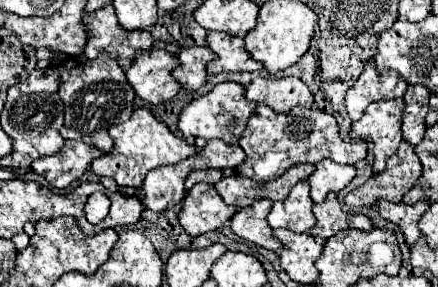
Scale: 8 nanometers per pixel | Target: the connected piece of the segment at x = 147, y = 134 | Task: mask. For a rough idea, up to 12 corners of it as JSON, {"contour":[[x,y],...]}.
{"contour":[[148,106],[112,126],[114,150],[92,162],[134,196],[148,170],[196,154]]}

